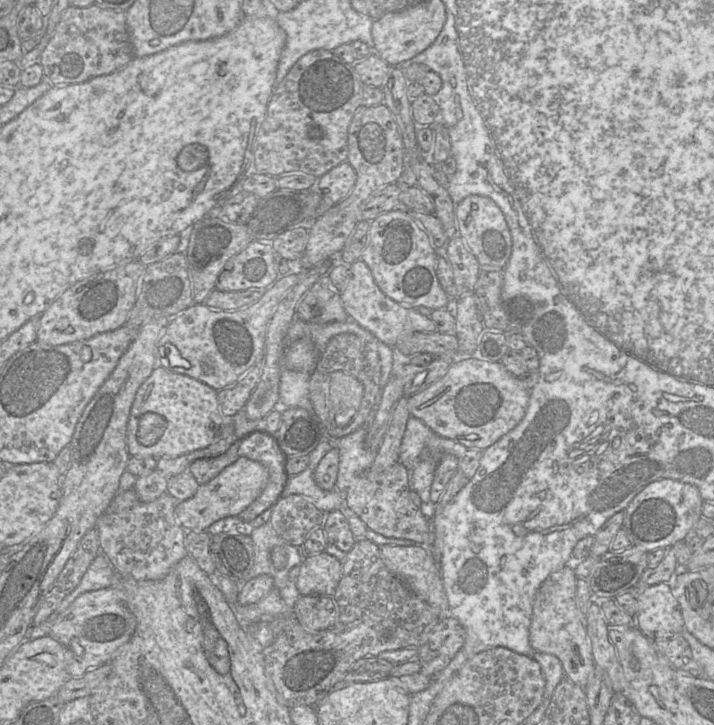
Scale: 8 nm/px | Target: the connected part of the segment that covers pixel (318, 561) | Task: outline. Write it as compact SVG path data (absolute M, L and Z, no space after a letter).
M323 551L303 561L296 587L300 595L333 596L341 576L342 562Z

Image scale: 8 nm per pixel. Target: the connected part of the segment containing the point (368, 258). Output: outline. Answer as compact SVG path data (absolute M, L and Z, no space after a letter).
M398 207L380 214L371 221L361 260L370 269L380 290L395 302L406 307L425 306L431 310L450 308L453 300L440 285L436 274L438 251L431 245L427 233L408 211L403 207Z

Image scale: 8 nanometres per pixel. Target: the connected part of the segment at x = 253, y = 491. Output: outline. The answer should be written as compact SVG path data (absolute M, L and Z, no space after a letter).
M239 457L217 477L200 485L192 498L177 501L176 520L186 531L206 531L214 522L228 516L237 516L245 510L264 490L268 477L268 471L261 463L246 457Z

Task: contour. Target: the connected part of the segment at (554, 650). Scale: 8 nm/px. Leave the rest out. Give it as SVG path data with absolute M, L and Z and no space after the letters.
M571 564L551 573L538 589L531 616L529 641L538 652L552 654L562 663L564 677L584 688L596 667L586 629L586 617L577 605L577 577Z

